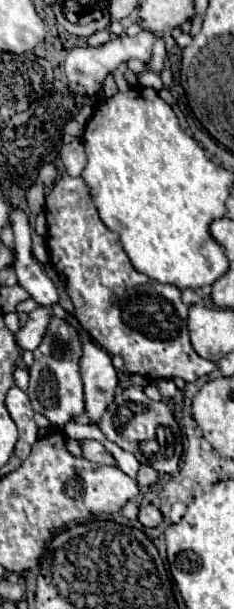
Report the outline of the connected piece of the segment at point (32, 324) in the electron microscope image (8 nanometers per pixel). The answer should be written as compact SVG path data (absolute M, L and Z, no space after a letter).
M38 307L30 313L30 319L26 321L26 325L16 333L16 343L24 351L34 351L40 345L44 329L48 327L48 317L50 313L44 307Z

